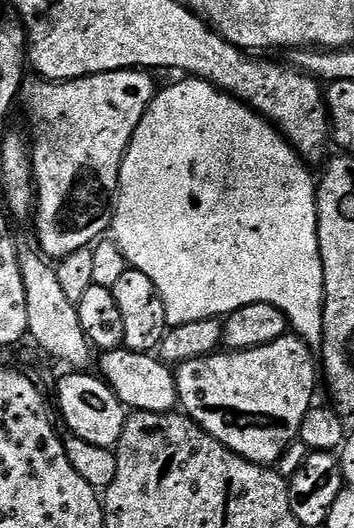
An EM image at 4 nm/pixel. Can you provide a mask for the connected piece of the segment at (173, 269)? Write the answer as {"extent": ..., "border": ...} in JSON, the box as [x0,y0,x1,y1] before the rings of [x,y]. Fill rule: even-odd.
{"extent":[111,78,325,345],"border":[[[181,78],[178,84],[173,84],[169,88],[169,92],[165,90],[158,91],[153,100],[149,103],[149,109],[143,114],[143,118],[139,122],[139,126],[133,135],[133,141],[129,144],[129,149],[125,152],[125,161],[121,164],[121,190],[117,202],[117,210],[113,218],[113,226],[111,229],[112,239],[117,241],[121,252],[125,255],[125,263],[130,269],[147,274],[147,278],[151,278],[151,282],[157,287],[157,293],[161,295],[161,301],[165,307],[166,325],[178,328],[187,322],[199,322],[203,318],[225,318],[229,313],[237,312],[241,308],[246,308],[252,304],[270,304],[280,309],[288,318],[290,329],[302,340],[310,345],[320,345],[321,335],[323,334],[323,306],[325,305],[325,271],[323,270],[323,258],[319,248],[319,214],[317,213],[317,184],[315,176],[309,173],[310,165],[306,163],[300,152],[265,119],[259,112],[253,111],[248,104],[244,104],[237,97],[229,95],[228,92],[222,92],[220,88],[216,88],[213,84],[208,84],[205,80],[196,78]]]}

